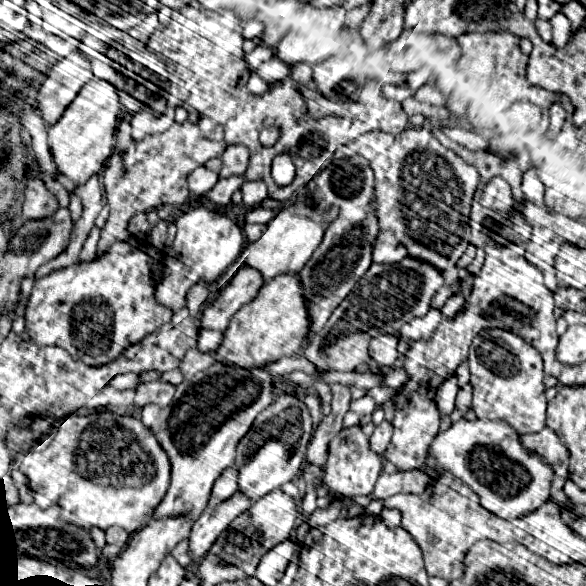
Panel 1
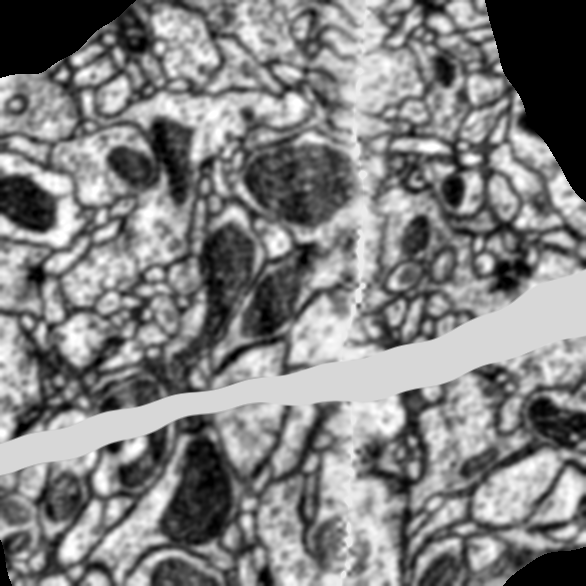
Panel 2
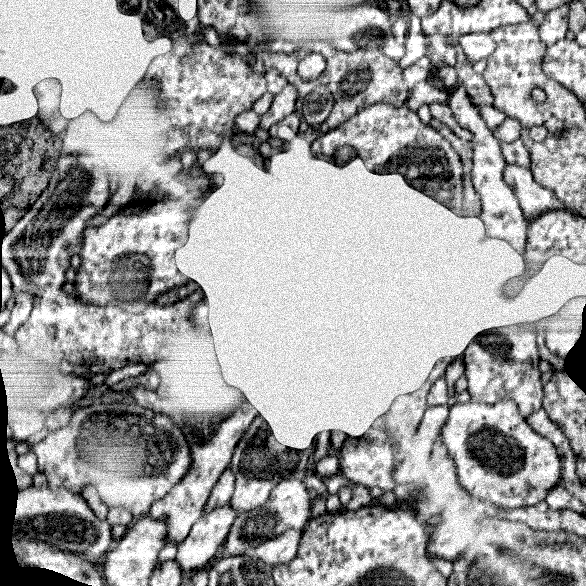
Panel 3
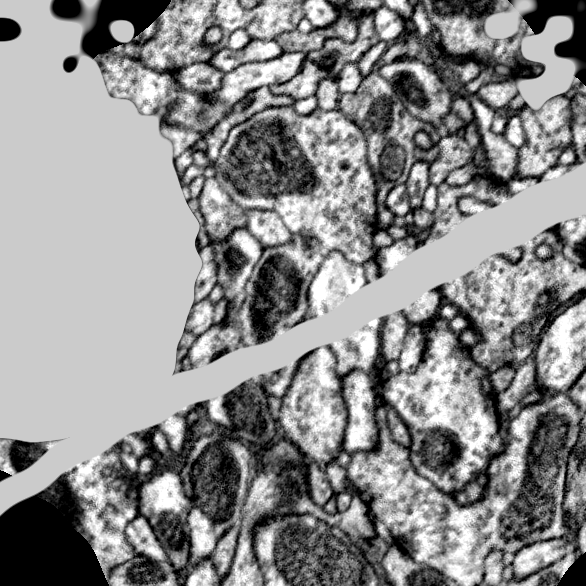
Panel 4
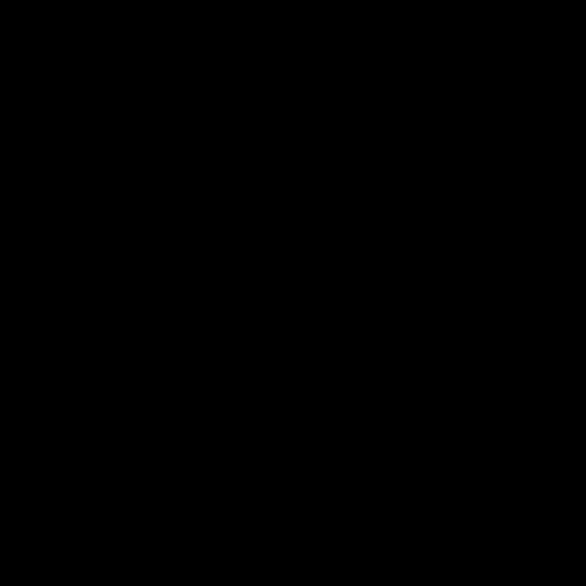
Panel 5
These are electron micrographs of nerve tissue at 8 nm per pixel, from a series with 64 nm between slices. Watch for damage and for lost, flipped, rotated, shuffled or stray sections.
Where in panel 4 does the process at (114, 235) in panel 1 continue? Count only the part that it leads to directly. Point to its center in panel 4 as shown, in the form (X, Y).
(507, 303)

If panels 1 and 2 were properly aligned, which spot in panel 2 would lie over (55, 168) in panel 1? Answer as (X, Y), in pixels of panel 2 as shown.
(496, 526)

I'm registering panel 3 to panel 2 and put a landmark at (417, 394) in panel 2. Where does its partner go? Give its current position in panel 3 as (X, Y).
(241, 135)

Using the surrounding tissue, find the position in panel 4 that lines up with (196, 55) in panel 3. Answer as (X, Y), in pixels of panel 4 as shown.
(531, 251)

